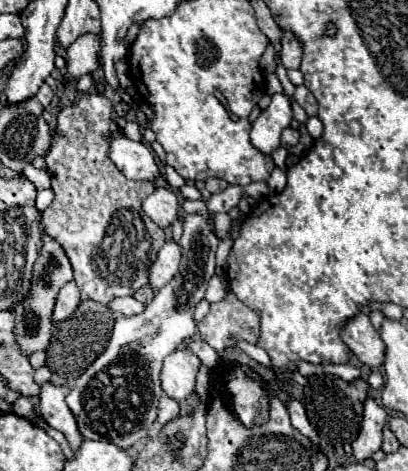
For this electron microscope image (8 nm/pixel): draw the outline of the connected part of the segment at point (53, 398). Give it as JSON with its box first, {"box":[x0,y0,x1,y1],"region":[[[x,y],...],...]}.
{"box":[39,382,83,450],"region":[[[45,382],[45,386],[41,386],[41,396],[39,396],[39,410],[43,420],[65,434],[71,450],[77,450],[83,442],[79,430],[77,430],[77,422],[71,414],[71,410],[65,404],[65,396],[69,394],[69,386],[55,386],[53,382]]]}

